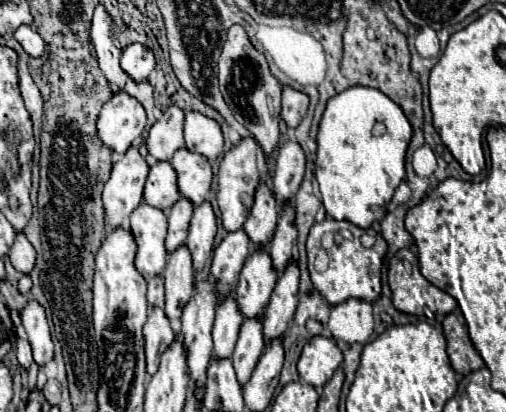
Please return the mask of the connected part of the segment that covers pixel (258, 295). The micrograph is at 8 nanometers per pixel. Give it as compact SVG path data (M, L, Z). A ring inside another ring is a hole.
M269 249L251 251L237 285L237 303L243 317L255 317L265 311L277 277L273 273L273 261L269 261Z

